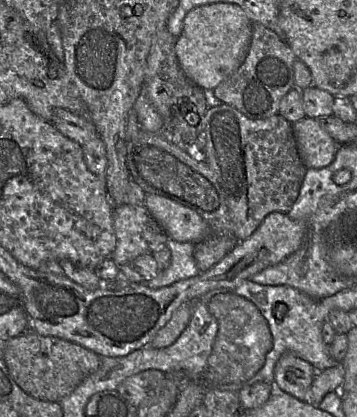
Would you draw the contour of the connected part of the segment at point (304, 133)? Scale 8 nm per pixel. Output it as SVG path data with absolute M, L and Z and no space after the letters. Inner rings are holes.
M305 117L292 124L299 157L307 169L320 169L331 164L340 147L319 124Z

